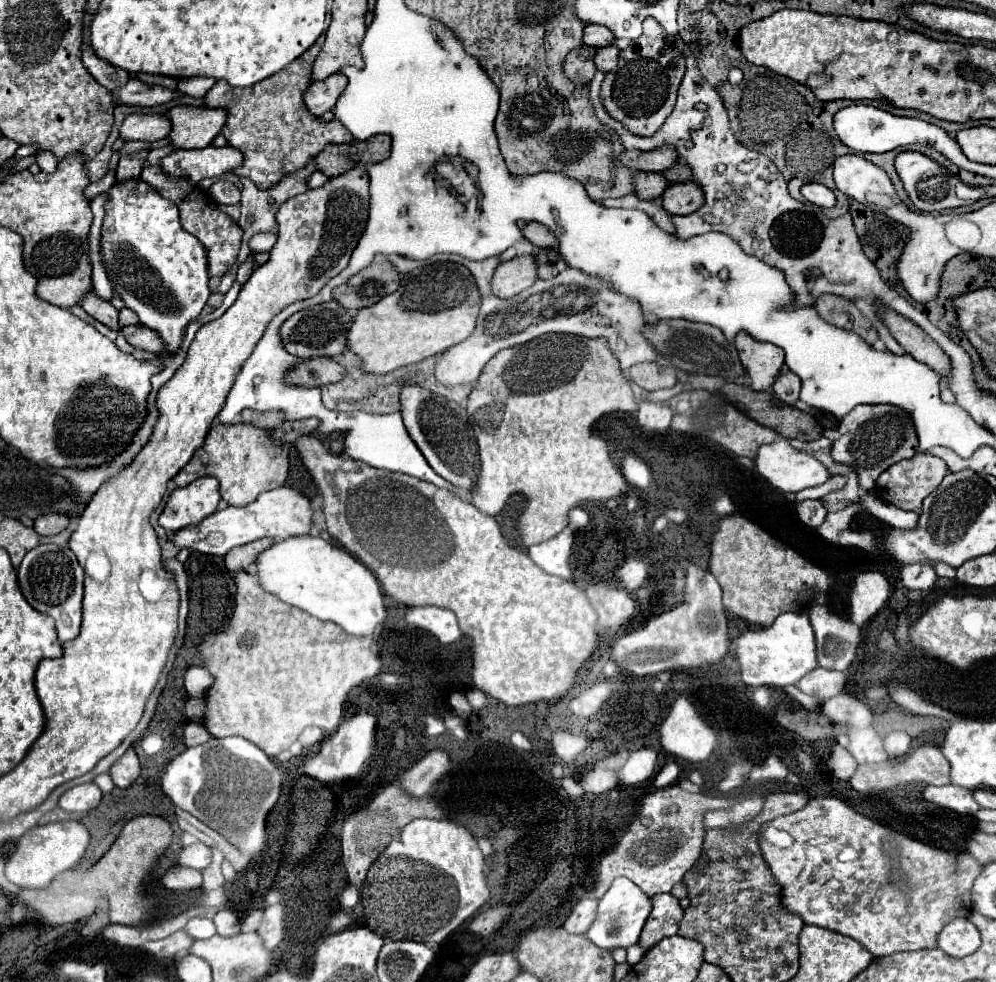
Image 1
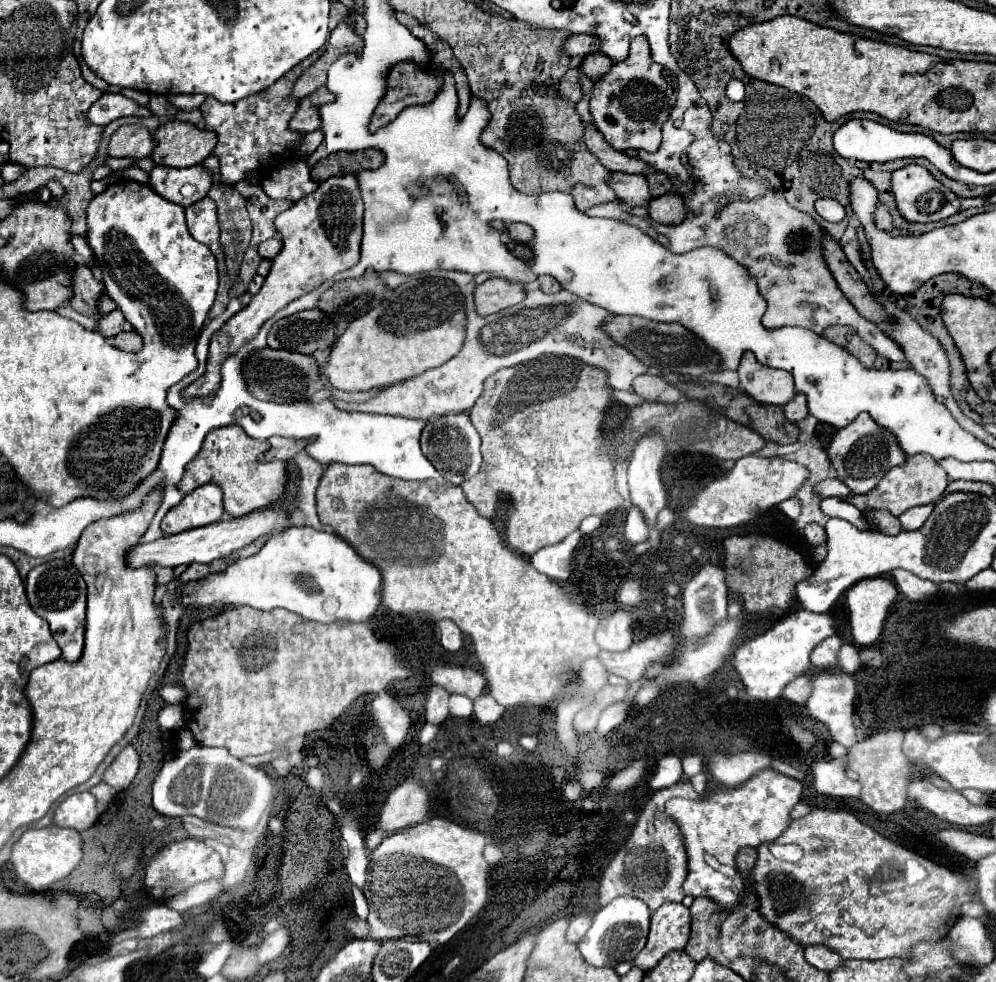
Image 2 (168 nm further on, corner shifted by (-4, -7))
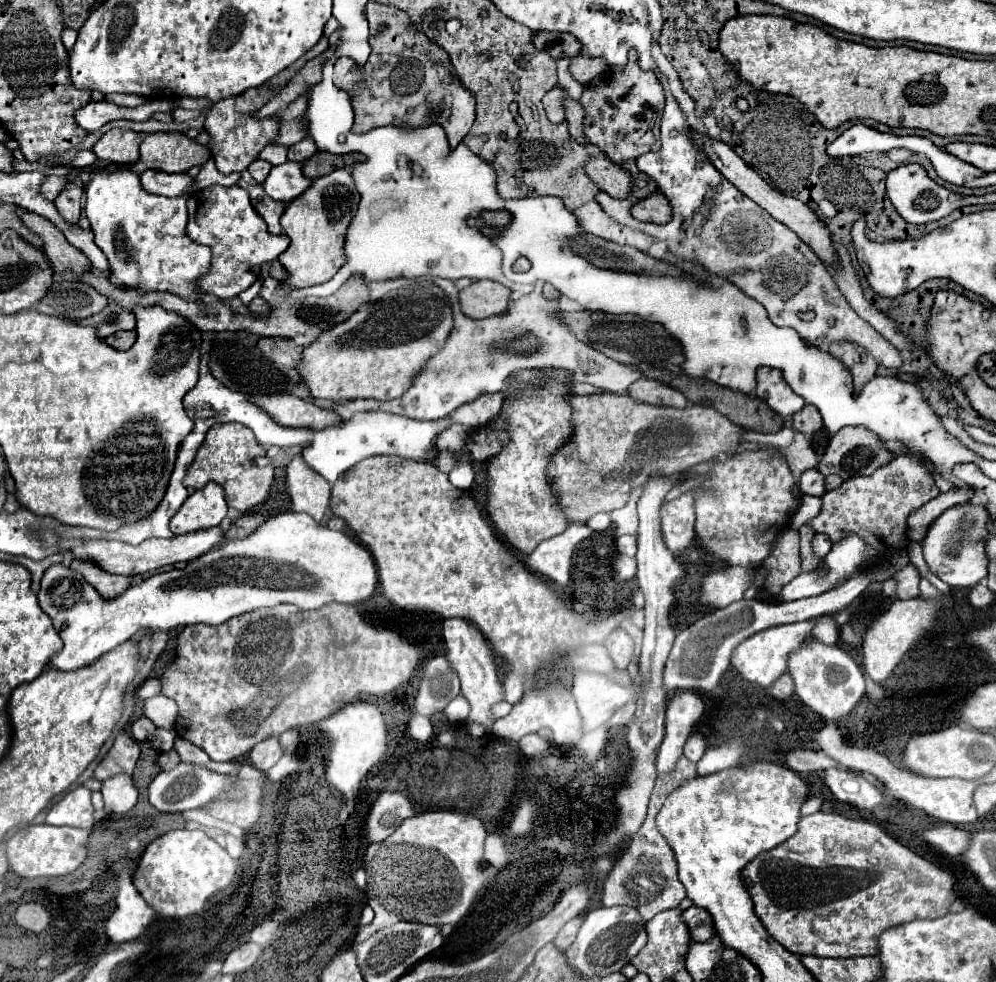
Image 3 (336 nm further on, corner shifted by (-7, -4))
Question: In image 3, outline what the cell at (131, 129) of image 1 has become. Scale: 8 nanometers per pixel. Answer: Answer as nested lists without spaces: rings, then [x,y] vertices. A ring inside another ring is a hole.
[[[109,129],[93,147],[99,159],[109,163],[137,163],[143,137],[131,129]]]

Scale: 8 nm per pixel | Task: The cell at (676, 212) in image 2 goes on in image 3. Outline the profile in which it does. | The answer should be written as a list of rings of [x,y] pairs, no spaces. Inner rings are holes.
[[[653,193],[633,205],[633,217],[651,223],[667,223],[671,221],[671,205],[663,193]]]

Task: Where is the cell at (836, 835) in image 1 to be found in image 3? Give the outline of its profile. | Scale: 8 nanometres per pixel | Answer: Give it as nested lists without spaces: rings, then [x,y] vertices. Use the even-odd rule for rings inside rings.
[[[813,813],[807,817],[801,817],[799,821],[799,829],[793,837],[789,837],[785,843],[777,845],[775,849],[769,849],[765,853],[761,853],[759,857],[755,857],[745,869],[743,869],[743,879],[747,883],[747,889],[753,897],[755,903],[755,913],[761,919],[763,927],[769,931],[769,935],[779,941],[787,951],[795,953],[795,955],[815,955],[815,957],[859,957],[859,955],[877,955],[879,953],[879,935],[887,929],[899,927],[907,921],[915,921],[915,919],[937,919],[949,913],[949,907],[953,905],[953,901],[957,899],[955,891],[953,891],[953,875],[949,871],[939,869],[937,865],[933,865],[931,861],[919,857],[917,853],[913,853],[911,849],[907,849],[905,845],[897,843],[893,837],[889,837],[887,833],[883,833],[879,829],[877,823],[873,821],[865,821],[865,819],[849,819],[843,817],[839,813]]]

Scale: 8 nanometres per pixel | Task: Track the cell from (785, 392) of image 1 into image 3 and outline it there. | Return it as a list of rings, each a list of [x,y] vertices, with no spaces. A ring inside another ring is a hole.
[[[805,405],[795,417],[791,417],[793,429],[801,433],[815,433],[823,427],[823,419],[819,417],[819,411],[813,405]]]

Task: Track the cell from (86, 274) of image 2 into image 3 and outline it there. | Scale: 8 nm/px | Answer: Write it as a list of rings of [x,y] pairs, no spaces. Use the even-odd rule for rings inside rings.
[[[19,209],[17,213],[25,221],[25,225],[31,227],[31,231],[41,235],[43,249],[51,259],[55,273],[59,273],[67,281],[79,281],[79,269],[87,269],[91,261],[87,261],[87,257],[77,247],[69,245],[63,233],[57,227],[53,227],[47,219],[25,209]]]

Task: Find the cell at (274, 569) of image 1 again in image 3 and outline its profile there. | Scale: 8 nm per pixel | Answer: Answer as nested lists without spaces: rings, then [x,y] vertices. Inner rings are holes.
[[[293,513],[267,519],[247,539],[225,539],[217,549],[187,563],[185,569],[171,569],[137,581],[113,601],[99,597],[73,569],[55,563],[41,579],[37,601],[53,619],[65,645],[61,653],[51,657],[49,665],[75,671],[147,631],[169,631],[193,623],[219,625],[235,615],[279,603],[293,603],[305,611],[331,603],[357,605],[373,595],[377,581],[375,561],[363,545],[343,531],[321,527],[307,513]]]

